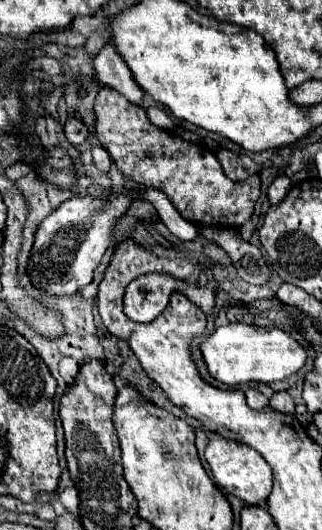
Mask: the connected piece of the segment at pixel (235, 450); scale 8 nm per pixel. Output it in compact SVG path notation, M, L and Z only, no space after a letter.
M212 435L204 457L212 469L216 483L224 491L236 495L238 499L242 499L244 503L254 505L254 507L262 505L268 499L268 495L272 491L272 471L270 471L270 465L252 447L230 441L230 439L222 439L220 435Z

